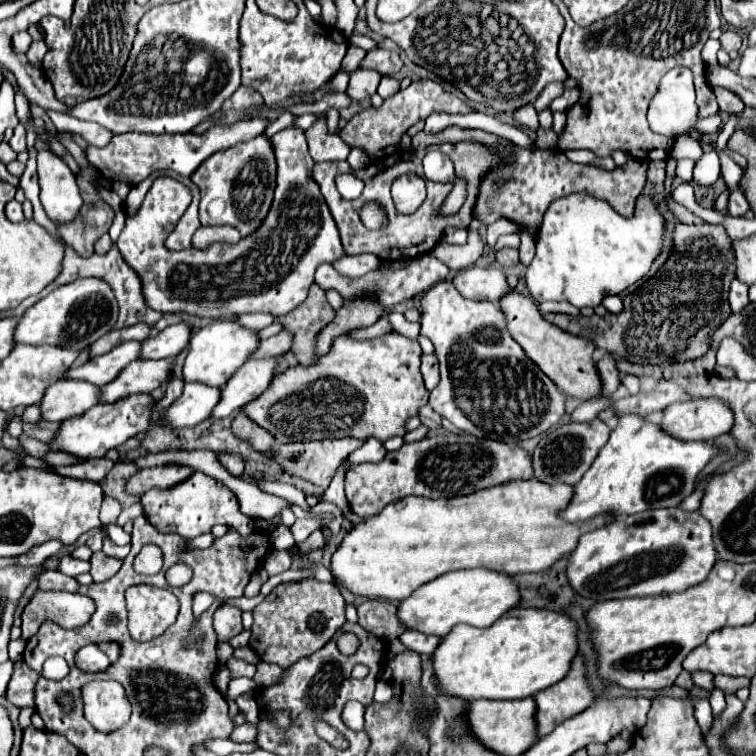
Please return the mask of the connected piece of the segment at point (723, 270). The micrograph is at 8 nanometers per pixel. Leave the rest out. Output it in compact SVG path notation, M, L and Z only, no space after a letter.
M675 224L673 252L663 268L623 298L623 312L605 316L543 314L547 322L593 340L607 350L635 364L669 364L703 356L711 334L729 316L729 284L735 278L735 252L727 230L721 224Z

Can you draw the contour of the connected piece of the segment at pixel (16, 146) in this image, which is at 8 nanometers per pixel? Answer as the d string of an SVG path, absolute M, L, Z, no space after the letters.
M21 124L15 128L15 134L13 134L13 138L9 140L9 144L11 144L11 148L13 148L17 154L27 150L27 144L25 144L25 128L23 128Z

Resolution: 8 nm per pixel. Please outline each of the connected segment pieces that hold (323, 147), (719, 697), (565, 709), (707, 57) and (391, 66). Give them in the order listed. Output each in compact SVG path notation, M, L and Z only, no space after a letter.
M317 114L317 122L307 128L305 132L307 144L313 148L313 160L325 162L325 160L345 160L351 148L337 136L327 132L327 114Z
M713 688L708 698L713 714L719 714L725 708L725 694L718 688Z
M577 656L563 680L535 694L535 726L537 738L549 734L559 722L587 710L593 702L593 692L585 680L583 660Z
M709 38L709 40L705 42L705 46L703 46L703 62L705 62L707 66L717 64L717 52L719 52L719 48L721 48L721 42L719 42L719 40Z
M375 48L375 50L367 50L365 52L365 68L363 70L375 70L381 76L393 76L403 68L403 62L399 58L397 52L389 52L385 48Z

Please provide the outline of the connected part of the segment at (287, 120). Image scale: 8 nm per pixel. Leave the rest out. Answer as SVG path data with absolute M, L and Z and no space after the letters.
M285 112L283 116L279 116L273 124L269 124L267 128L265 128L265 132L263 132L263 136L267 136L267 138L271 138L271 134L275 134L275 132L279 132L279 130L283 130L283 128L287 128L287 126L291 126L293 124L293 114L289 114L289 112Z

